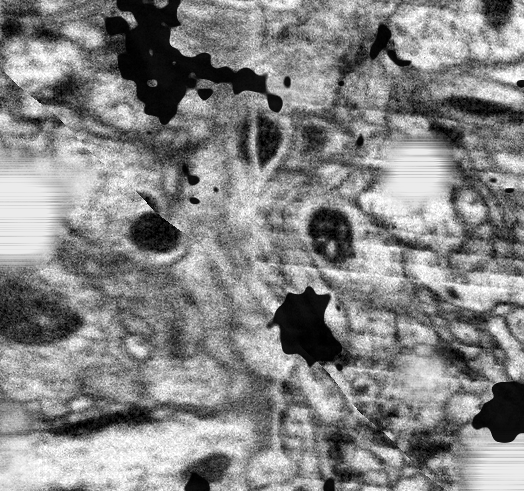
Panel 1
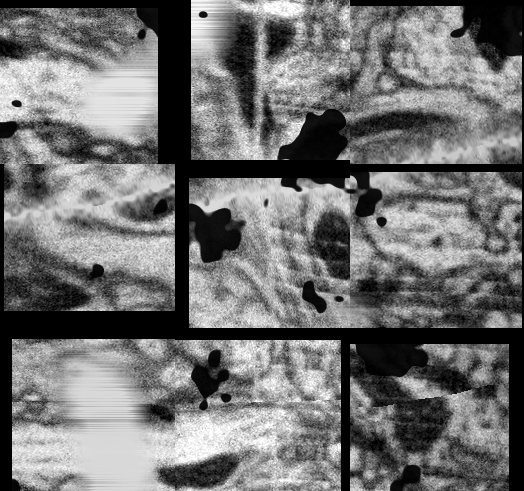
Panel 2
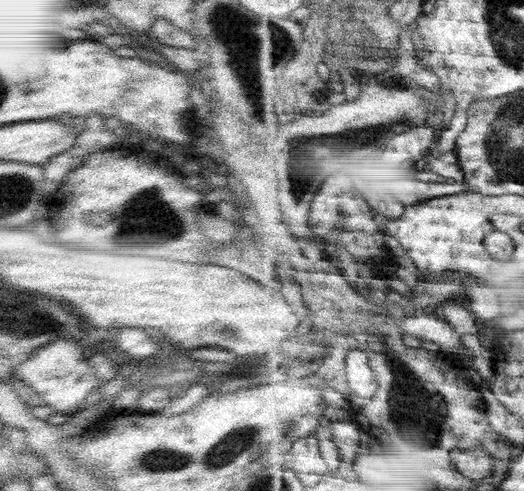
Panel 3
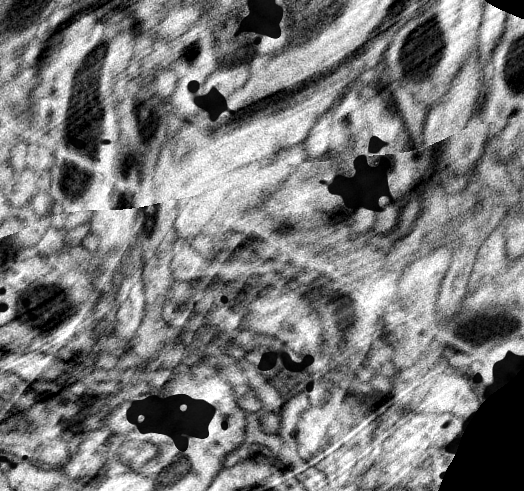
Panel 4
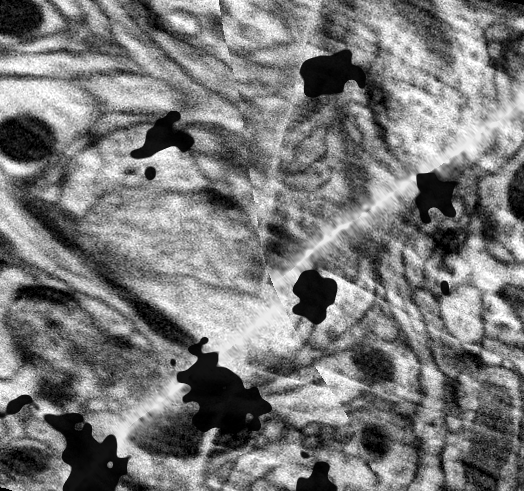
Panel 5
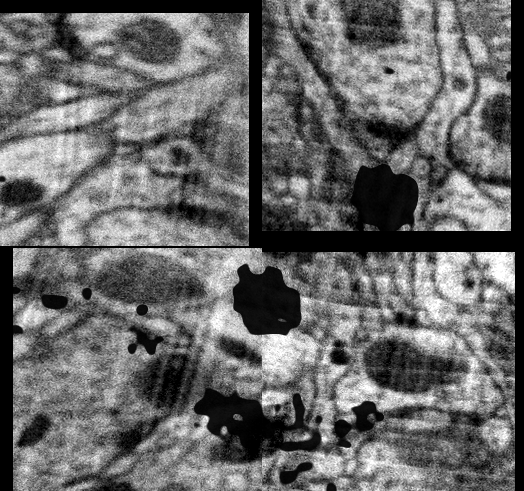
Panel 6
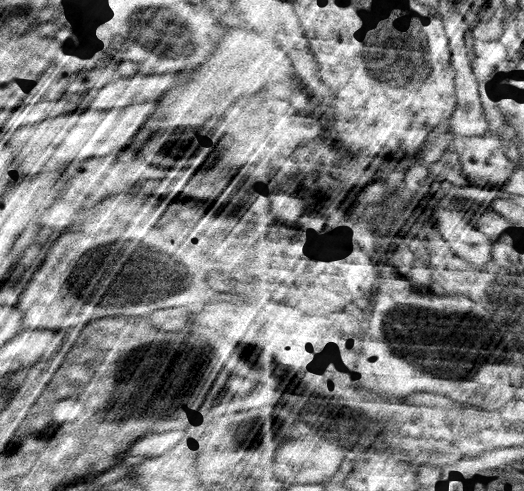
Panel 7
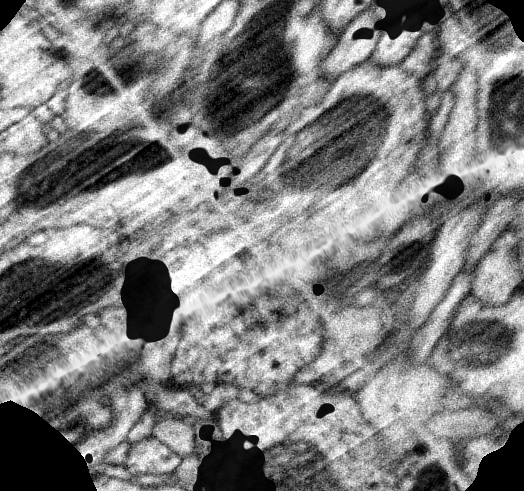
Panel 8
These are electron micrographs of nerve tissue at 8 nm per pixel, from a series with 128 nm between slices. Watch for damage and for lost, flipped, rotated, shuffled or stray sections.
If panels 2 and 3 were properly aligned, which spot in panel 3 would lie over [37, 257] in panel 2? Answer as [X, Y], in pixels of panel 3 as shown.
[34, 284]

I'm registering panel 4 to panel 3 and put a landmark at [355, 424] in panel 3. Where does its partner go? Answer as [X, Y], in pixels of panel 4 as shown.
[70, 238]

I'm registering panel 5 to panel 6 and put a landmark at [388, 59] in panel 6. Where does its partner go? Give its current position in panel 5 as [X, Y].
[442, 116]

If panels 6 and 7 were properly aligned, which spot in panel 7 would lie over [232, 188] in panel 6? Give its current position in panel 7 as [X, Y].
[244, 183]

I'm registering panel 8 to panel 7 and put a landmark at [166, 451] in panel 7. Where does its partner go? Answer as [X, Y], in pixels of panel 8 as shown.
[205, 23]

